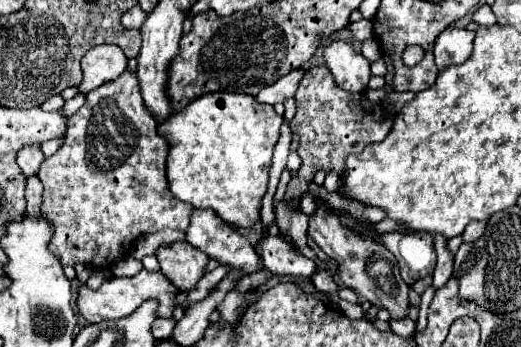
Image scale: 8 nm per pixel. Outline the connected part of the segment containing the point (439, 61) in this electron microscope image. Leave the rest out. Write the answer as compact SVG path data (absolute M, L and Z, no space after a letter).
M447 28L435 40L435 64L439 70L461 64L471 56L475 32L467 28Z

